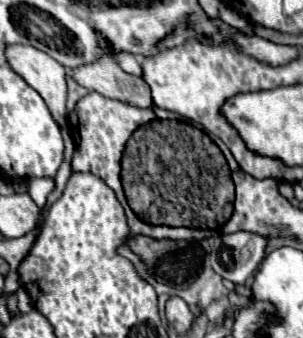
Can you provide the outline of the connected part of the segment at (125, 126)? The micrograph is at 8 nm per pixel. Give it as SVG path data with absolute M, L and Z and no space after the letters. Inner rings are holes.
M88 92L84 98L78 100L76 104L76 114L78 114L78 132L80 132L80 140L76 144L76 152L74 152L74 160L72 160L72 170L74 172L90 172L98 178L102 178L118 196L122 208L126 210L128 216L128 226L134 234L144 234L144 236L152 236L152 238L172 238L172 240L192 240L192 228L174 228L174 226L154 226L154 224L146 224L144 220L140 220L132 208L128 206L126 198L124 198L124 190L122 190L122 182L120 182L120 160L126 148L128 138L132 136L132 132L136 128L140 128L142 124L154 120L154 112L152 110L140 110L140 108L132 108L130 104L124 104L120 100L112 100L106 98L98 92Z

